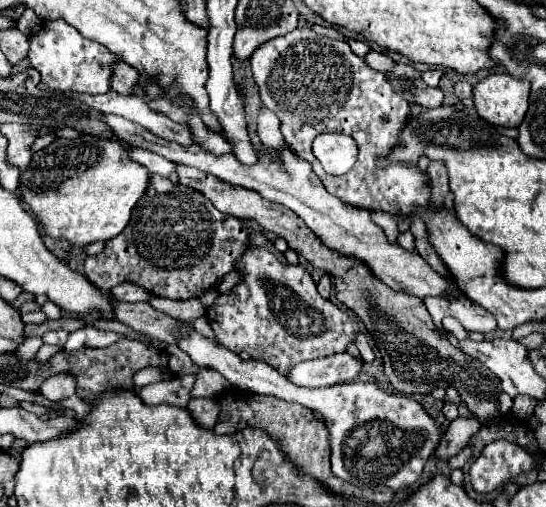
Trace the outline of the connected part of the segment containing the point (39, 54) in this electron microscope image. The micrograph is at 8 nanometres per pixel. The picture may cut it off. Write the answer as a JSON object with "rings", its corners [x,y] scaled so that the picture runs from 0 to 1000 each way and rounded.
{"rings":[[[104,37],[104,41],[82,41],[71,57],[71,65],[53,73],[53,120],[57,128],[75,144],[75,164],[90,179],[134,179],[134,183],[200,183],[203,168],[200,156],[207,148],[207,128],[214,124],[214,108],[200,105],[200,97],[189,97],[189,89],[156,77],[141,57],[134,57],[126,45]]]}

